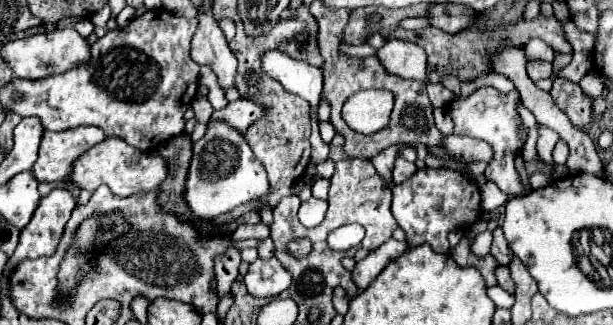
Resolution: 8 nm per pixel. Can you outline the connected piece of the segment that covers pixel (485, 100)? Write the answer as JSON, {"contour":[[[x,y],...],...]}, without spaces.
{"contour":[[[452,74],[444,76],[442,86],[446,86],[454,94],[452,102],[448,104],[448,112],[450,112],[452,120],[454,120],[454,134],[484,140],[494,148],[494,160],[488,164],[484,176],[488,180],[492,180],[504,194],[522,196],[524,188],[522,188],[518,172],[514,168],[514,156],[516,156],[518,148],[522,146],[522,140],[516,134],[516,126],[520,124],[520,116],[516,112],[516,102],[520,98],[518,90],[512,90],[510,94],[502,94],[496,88],[480,88],[480,90],[472,92],[470,96],[462,96],[460,94],[462,82]]]}

